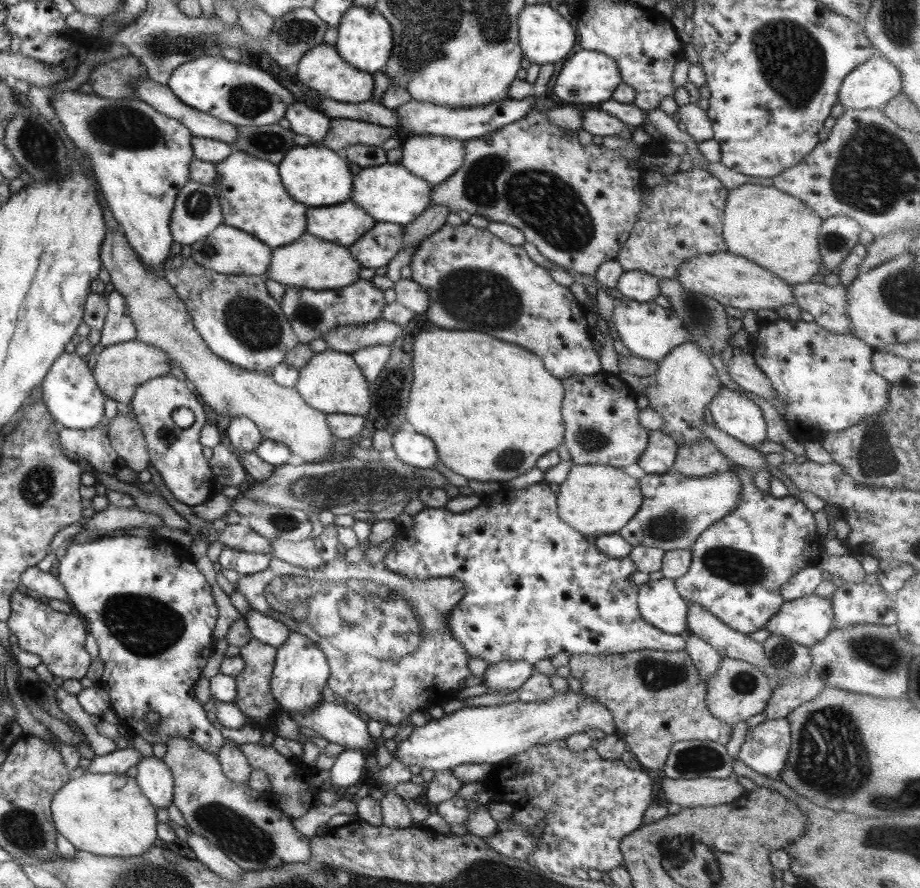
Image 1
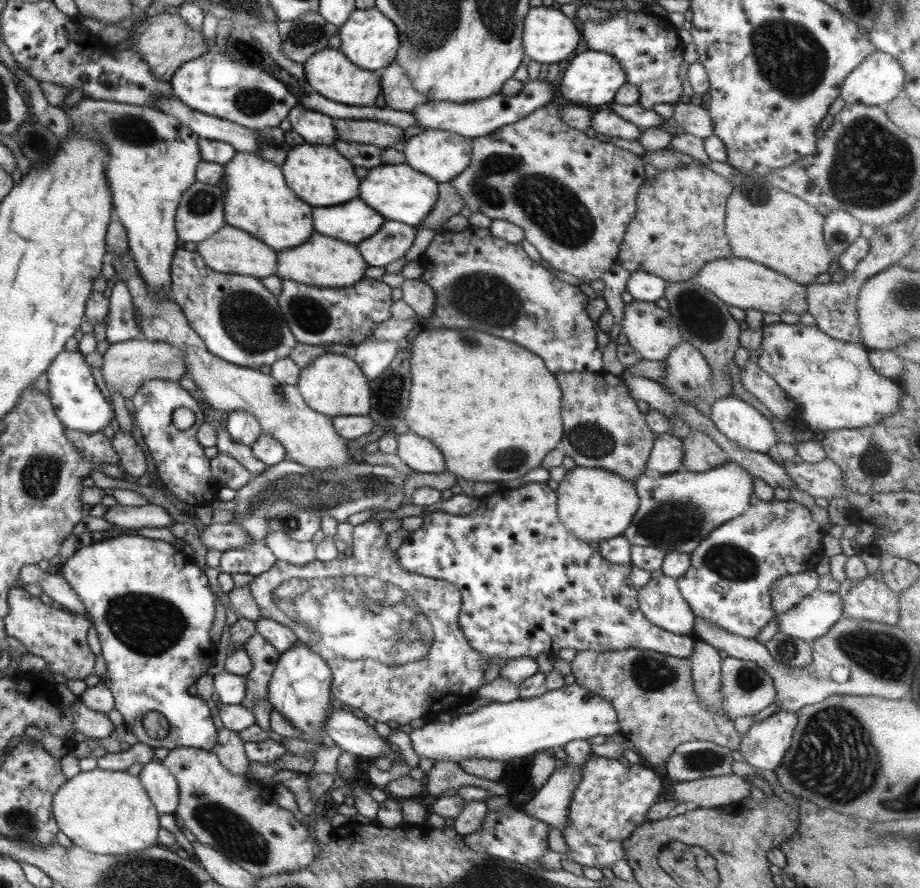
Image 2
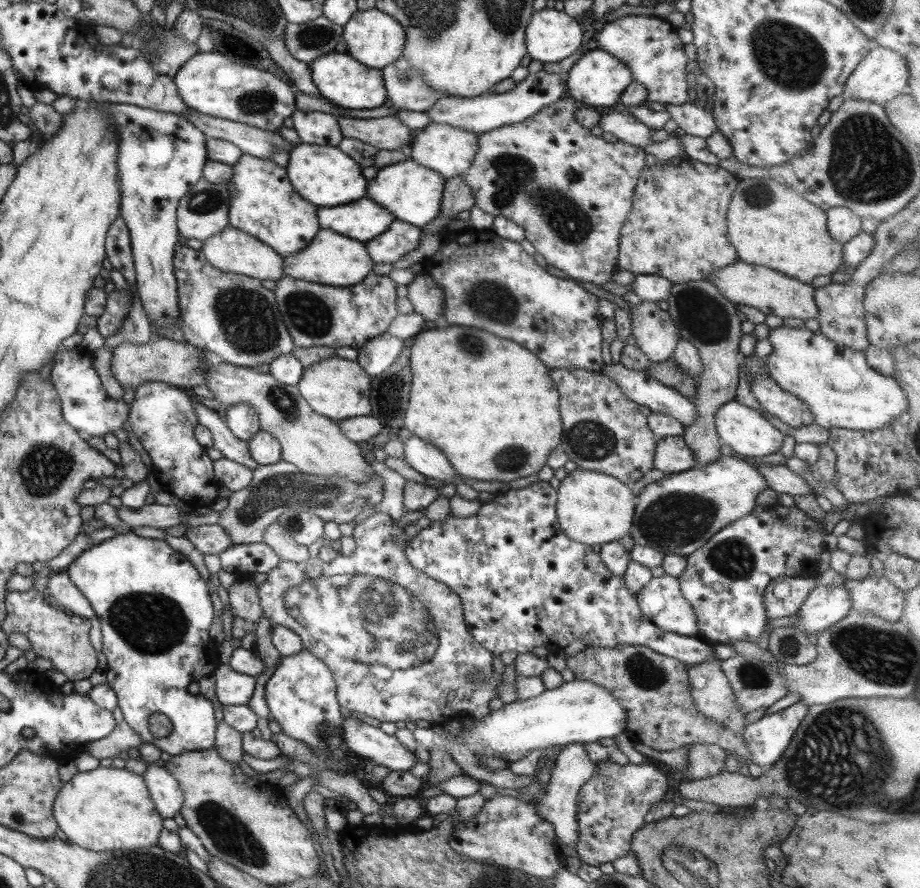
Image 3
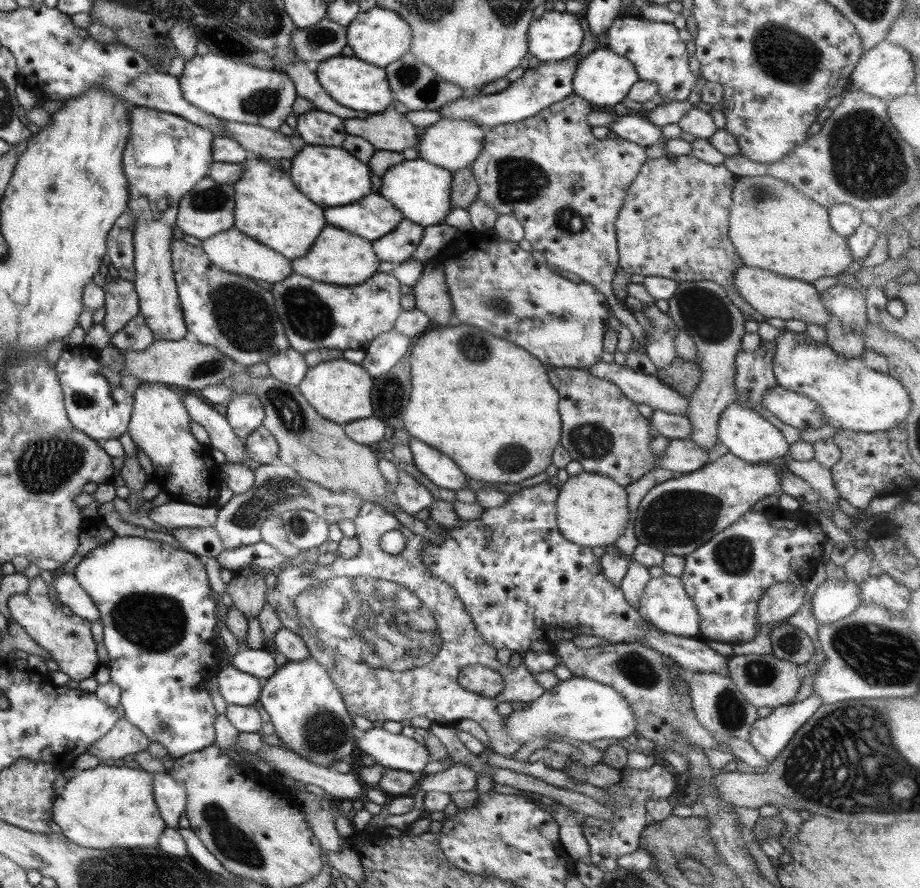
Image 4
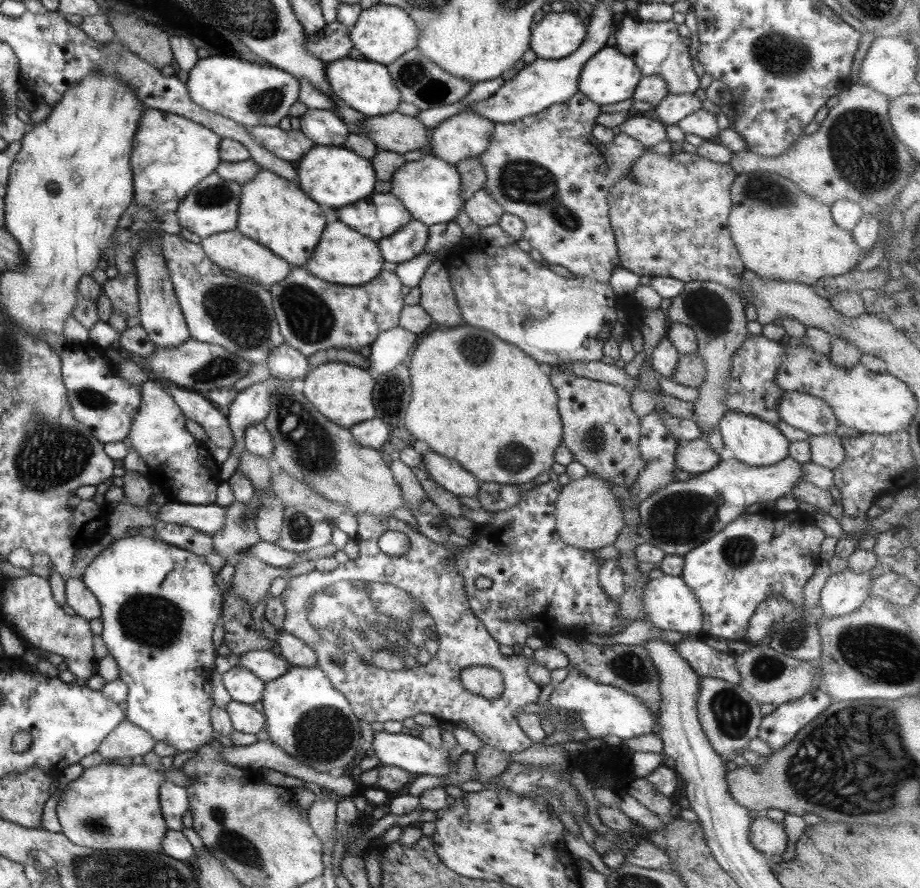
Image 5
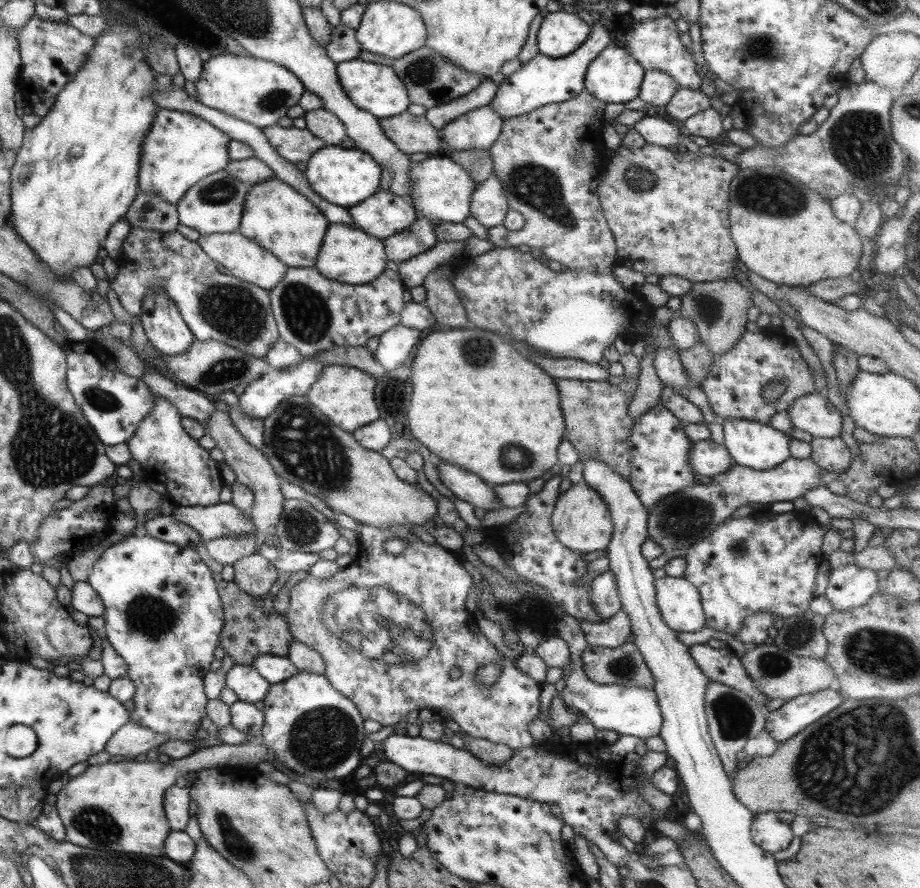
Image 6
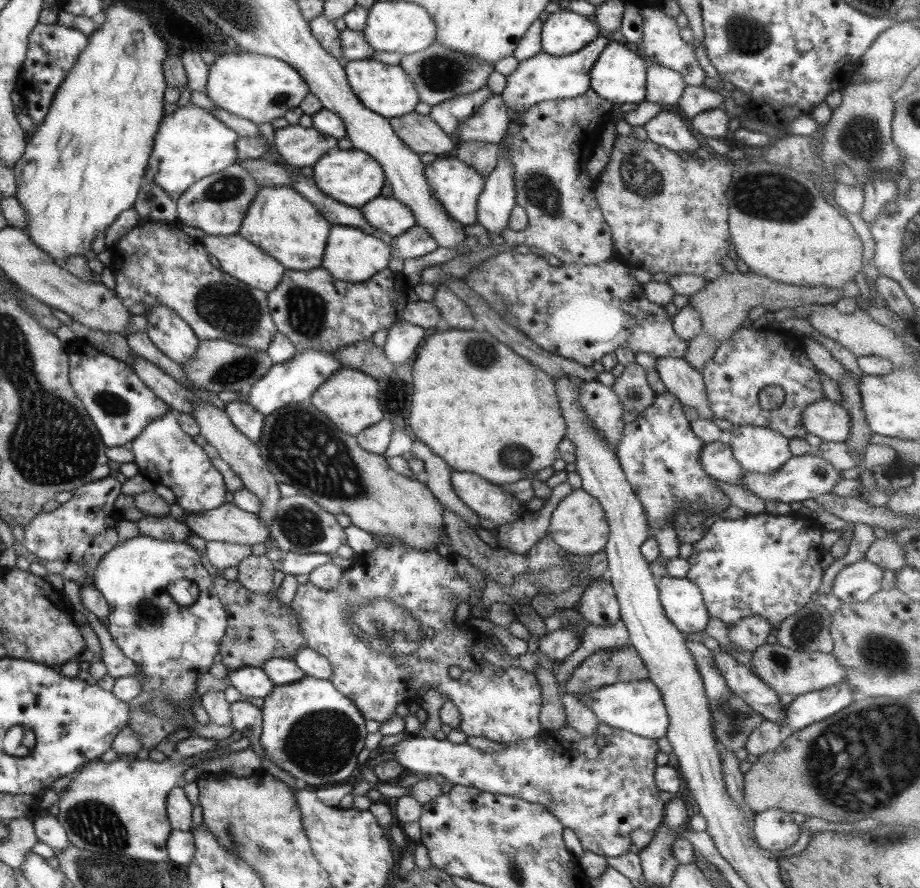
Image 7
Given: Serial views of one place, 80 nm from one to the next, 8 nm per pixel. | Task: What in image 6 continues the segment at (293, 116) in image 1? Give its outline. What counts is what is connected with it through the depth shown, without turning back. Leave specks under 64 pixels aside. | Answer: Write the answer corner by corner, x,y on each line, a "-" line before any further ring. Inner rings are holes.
323,107
305,111
305,130
327,145
340,145
346,135
343,123

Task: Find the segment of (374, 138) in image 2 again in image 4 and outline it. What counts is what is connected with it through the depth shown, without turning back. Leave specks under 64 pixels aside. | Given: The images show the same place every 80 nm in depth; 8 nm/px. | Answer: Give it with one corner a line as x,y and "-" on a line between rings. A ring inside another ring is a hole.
393,108
383,109
381,113
363,119
342,119
342,123
347,135
363,138
376,150
401,153
404,148
415,148
418,144
415,126

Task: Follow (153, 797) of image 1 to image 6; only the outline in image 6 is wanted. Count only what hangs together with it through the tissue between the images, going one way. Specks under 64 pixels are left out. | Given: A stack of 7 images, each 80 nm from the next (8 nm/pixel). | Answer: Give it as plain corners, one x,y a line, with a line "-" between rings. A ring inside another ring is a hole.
171,784
165,792
163,792
163,811
167,820
167,827
170,830
181,831
186,827
189,820
189,787
177,788

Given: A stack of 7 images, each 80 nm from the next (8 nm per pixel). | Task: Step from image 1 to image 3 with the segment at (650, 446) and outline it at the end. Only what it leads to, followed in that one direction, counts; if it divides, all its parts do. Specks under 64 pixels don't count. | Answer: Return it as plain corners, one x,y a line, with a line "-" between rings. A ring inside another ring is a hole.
681,435
663,437
656,442
652,460
652,468
655,470
670,475
691,469
693,466
692,452
687,448

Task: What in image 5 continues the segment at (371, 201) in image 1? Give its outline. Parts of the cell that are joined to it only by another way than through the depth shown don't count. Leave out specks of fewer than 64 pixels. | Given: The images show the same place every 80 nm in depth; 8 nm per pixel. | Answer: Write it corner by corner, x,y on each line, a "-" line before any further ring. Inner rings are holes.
423,153
418,160
405,161
390,176
390,183
388,193
401,202
412,219
421,221
423,226
452,221
463,207
462,198
458,195
459,177
456,168
430,154

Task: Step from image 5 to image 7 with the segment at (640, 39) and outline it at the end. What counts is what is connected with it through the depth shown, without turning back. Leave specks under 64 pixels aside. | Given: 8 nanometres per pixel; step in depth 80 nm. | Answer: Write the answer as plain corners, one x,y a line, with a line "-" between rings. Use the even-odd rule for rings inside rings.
648,5
642,19
641,42
638,45
631,46
637,54
648,64
657,64
665,68
670,68
673,72
683,79
683,82
691,86
699,86
703,82
704,73
702,72
695,55
693,54
693,46
685,43
679,37
679,27
675,23
675,19
665,13
660,5

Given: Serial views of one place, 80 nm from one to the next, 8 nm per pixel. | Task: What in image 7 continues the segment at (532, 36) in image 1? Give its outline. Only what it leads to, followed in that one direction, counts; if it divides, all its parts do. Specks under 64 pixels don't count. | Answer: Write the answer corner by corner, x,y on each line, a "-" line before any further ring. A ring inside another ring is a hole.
558,9
541,23
540,50
550,56
566,56
583,48
597,35
597,27
585,16

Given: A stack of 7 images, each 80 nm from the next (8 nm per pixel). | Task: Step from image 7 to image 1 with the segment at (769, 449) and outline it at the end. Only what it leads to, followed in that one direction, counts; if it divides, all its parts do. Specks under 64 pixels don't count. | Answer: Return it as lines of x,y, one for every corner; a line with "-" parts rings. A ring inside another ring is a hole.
722,386
708,405
715,427
753,448
766,439
761,410
742,392

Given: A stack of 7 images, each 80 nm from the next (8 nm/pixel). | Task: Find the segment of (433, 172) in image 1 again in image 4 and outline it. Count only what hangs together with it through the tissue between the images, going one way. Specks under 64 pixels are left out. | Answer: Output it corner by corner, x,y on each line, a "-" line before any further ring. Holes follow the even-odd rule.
440,118
430,127
423,130
423,134
420,135
418,144
415,146
416,154
425,162
441,166
453,174
461,167
470,166
475,160
482,147
484,130
485,128
466,120

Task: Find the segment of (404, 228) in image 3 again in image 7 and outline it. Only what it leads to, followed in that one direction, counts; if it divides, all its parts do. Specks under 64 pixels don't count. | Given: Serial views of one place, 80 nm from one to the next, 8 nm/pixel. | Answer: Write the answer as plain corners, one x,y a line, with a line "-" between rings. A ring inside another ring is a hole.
415,223
405,232
394,236
392,243
388,247
392,252
392,257
405,260
427,256
438,247
438,244
425,228

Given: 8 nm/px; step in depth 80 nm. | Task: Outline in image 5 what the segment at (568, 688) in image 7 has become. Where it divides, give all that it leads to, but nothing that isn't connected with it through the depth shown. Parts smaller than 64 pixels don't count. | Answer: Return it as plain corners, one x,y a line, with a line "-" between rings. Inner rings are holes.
554,635
549,644
556,646
559,652
564,654
568,666
574,666
578,672
583,673
587,678
598,682
599,684
611,685
619,688
623,692
637,696
654,718
650,733
659,737
660,726
658,723
660,713
660,692
659,692
659,675
653,666
648,652
643,645
629,644
609,644
599,645
587,642
576,643
567,638
567,636

